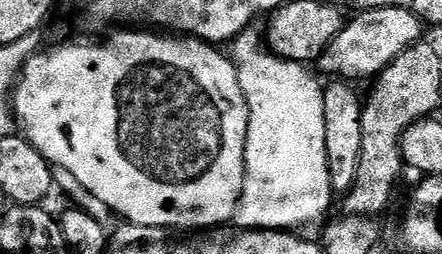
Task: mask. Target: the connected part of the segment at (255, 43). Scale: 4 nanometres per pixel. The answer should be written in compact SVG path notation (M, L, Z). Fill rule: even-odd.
M250 27L244 29L242 33L232 42L231 60L237 66L237 74L239 75L239 87L243 87L243 95L247 99L247 107L249 108L249 126L247 127L247 143L245 144L245 182L243 183L243 191L241 192L241 200L237 202L236 224L243 229L280 229L282 231L305 231L301 229L309 229L312 225L320 226L322 222L330 216L329 204L335 198L335 192L331 183L331 175L328 174L327 161L327 144L326 132L324 131L324 93L322 83L316 81L311 74L308 73L306 66L300 61L284 61L282 57L277 57L274 53L269 52L262 34L256 33L256 28Z

